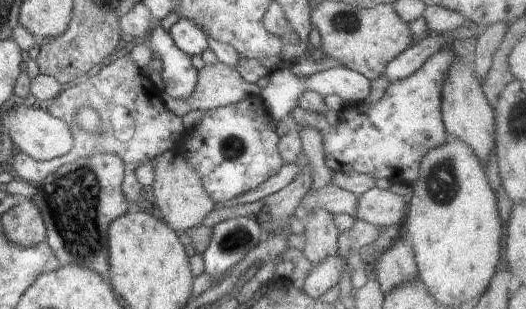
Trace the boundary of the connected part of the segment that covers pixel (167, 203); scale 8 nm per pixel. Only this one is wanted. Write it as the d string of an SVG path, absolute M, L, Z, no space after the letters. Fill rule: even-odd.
M173 150L166 151L152 158L154 168L154 184L150 190L151 204L156 204L161 218L168 227L177 233L187 232L191 227L198 227L210 211L217 206L200 179L200 176L182 155Z

